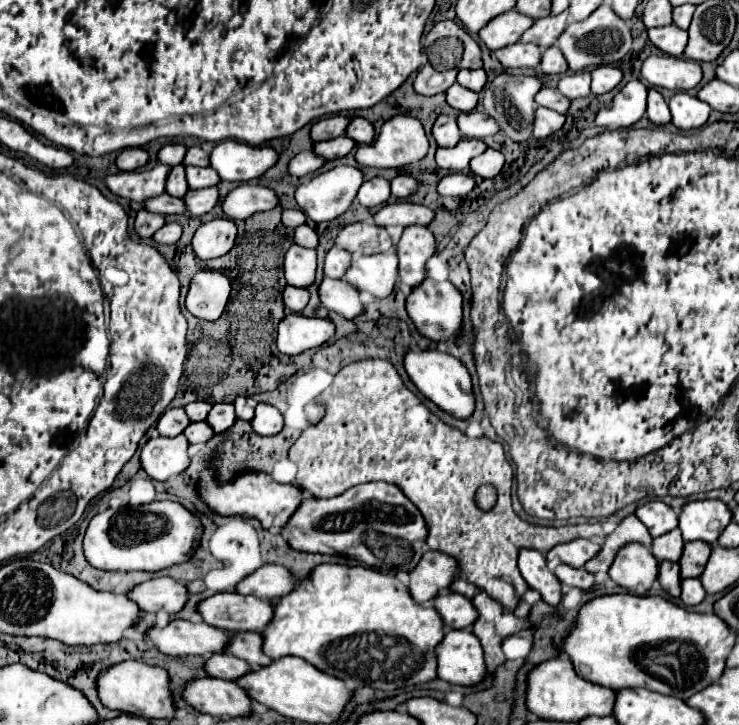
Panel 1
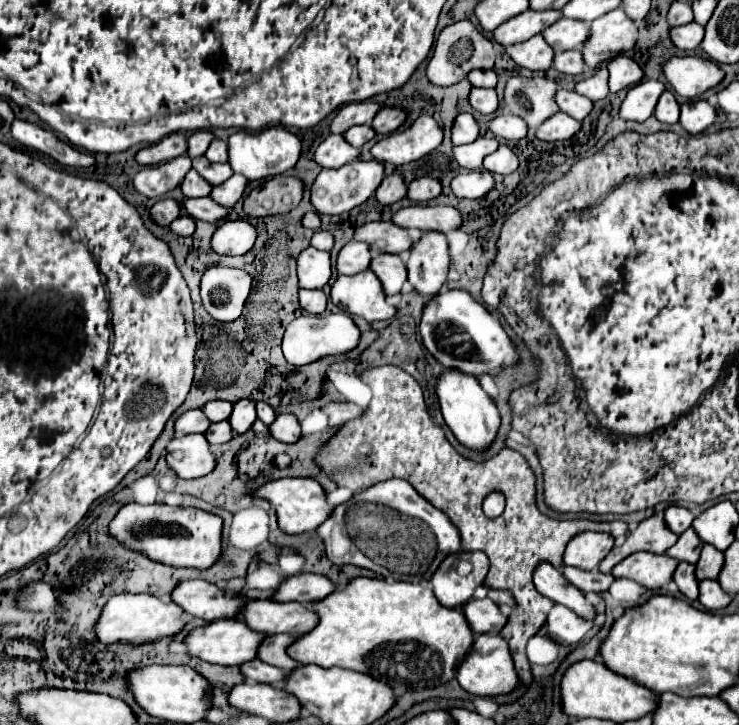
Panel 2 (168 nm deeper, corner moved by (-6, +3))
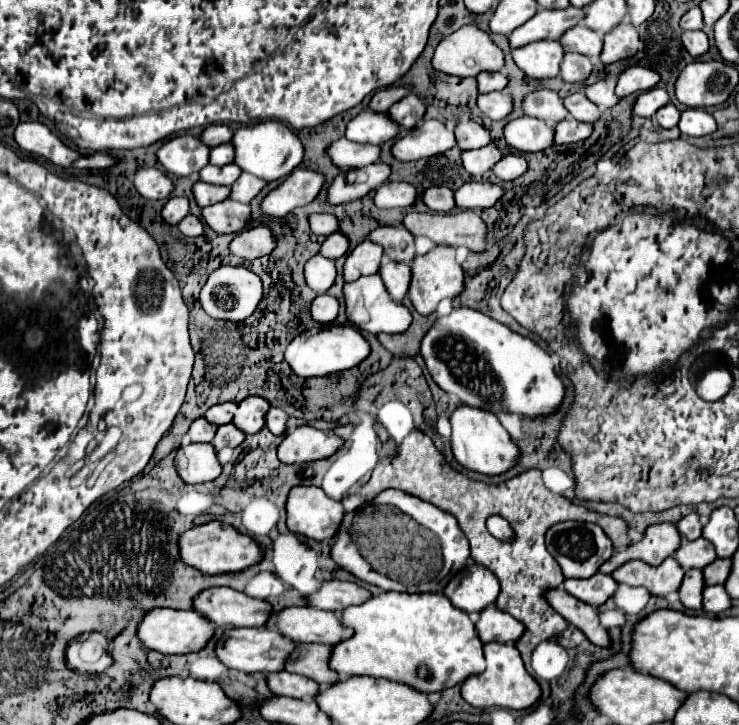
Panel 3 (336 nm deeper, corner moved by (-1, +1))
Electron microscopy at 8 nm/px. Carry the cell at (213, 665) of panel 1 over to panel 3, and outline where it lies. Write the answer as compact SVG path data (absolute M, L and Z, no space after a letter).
M288 671L270 673L270 675L266 675L266 679L268 679L268 687L270 687L276 695L294 697L294 699L316 697L316 691L320 689L320 685L318 685L316 681L306 679L304 675L288 673Z

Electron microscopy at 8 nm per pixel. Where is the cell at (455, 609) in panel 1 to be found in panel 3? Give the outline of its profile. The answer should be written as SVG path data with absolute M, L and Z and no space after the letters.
M490 605L480 613L476 631L482 643L516 643L524 631L524 625L512 615Z

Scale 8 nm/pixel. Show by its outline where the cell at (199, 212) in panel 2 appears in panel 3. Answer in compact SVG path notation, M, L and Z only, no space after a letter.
M226 199L202 209L202 219L216 233L240 233L250 221L250 205Z

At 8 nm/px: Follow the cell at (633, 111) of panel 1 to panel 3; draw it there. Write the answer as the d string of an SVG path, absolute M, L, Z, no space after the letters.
M654 87L646 93L642 93L634 105L634 115L640 115L640 117L652 117L660 107L668 105L670 97L666 93L666 89L662 87Z

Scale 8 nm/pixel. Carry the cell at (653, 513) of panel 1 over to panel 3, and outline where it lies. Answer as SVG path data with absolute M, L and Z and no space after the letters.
M696 513L686 515L676 527L682 533L682 537L688 539L688 541L694 541L694 539L698 539L702 535L702 523L700 523L700 517Z

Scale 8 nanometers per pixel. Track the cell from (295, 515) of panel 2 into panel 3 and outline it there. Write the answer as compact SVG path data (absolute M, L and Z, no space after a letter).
M298 485L288 495L286 513L290 531L316 541L332 541L346 511L320 487Z

